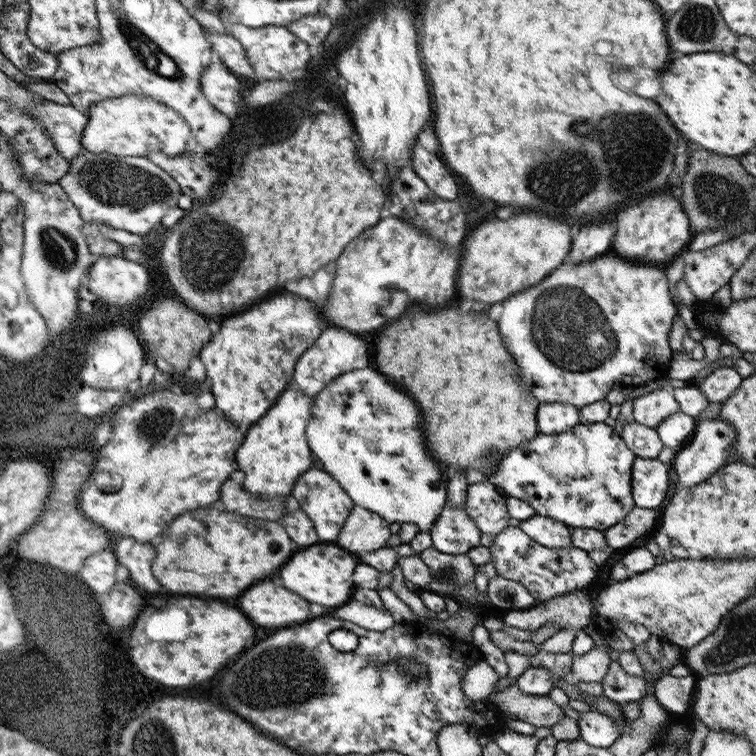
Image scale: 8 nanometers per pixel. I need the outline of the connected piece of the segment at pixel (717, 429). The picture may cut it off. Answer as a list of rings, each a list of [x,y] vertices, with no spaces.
[[[719,417],[713,419],[695,419],[695,428],[690,436],[689,442],[678,450],[671,460],[673,470],[677,475],[675,482],[677,489],[686,489],[690,486],[697,486],[699,482],[709,478],[715,471],[718,471],[730,456],[733,441],[735,440],[735,429]]]

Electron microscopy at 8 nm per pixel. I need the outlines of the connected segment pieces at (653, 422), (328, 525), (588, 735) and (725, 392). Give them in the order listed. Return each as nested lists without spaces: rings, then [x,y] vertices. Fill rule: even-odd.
[[[665,388],[641,394],[632,400],[632,417],[636,423],[656,428],[669,414],[678,409],[673,393]]]
[[[313,466],[295,479],[290,495],[295,498],[306,518],[311,521],[313,529],[321,542],[332,543],[336,539],[351,507],[354,505],[350,496],[330,474]]]
[[[581,705],[577,710],[579,714],[578,736],[583,742],[594,747],[608,748],[618,738],[619,726],[613,718],[592,709],[590,706]]]
[[[719,367],[706,376],[698,389],[708,402],[723,402],[739,386],[741,376],[734,367]]]

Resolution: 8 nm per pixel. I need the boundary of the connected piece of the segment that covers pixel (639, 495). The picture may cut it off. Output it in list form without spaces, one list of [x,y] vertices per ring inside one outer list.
[[[635,457],[631,465],[631,496],[635,507],[654,509],[663,504],[669,478],[668,466],[658,459]]]

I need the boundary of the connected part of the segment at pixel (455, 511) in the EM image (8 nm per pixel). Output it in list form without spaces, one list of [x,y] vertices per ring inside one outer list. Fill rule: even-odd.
[[[446,504],[435,518],[433,528],[428,532],[431,545],[437,551],[448,554],[466,555],[471,548],[480,545],[481,533],[463,509]]]

